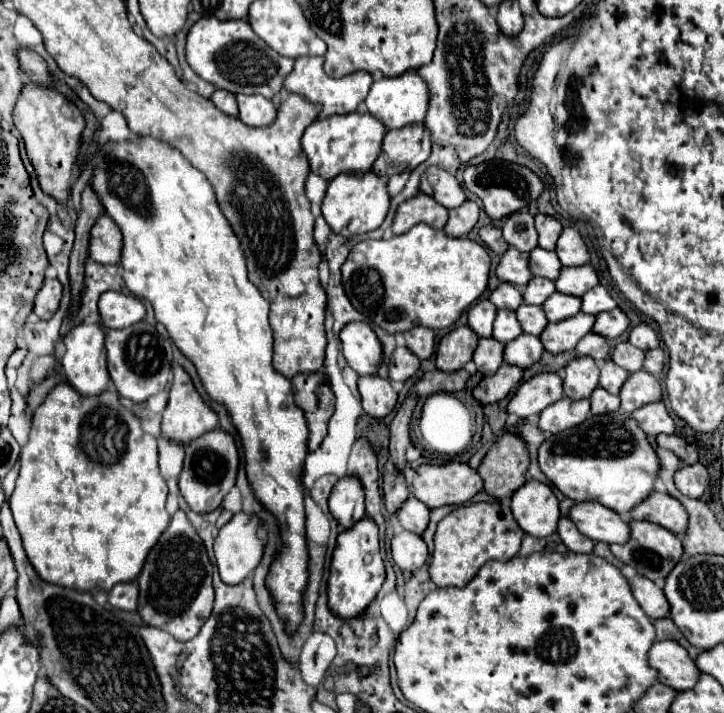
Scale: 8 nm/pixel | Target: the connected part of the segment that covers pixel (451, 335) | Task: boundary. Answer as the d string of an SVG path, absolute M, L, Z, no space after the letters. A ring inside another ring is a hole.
M460 326L460 328L448 332L438 342L436 368L442 372L460 370L466 362L472 360L476 344L478 344L478 336L468 326Z

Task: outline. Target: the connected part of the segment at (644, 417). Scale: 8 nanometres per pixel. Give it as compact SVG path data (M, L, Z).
M662 402L646 404L640 406L630 414L638 422L638 426L648 434L648 436L658 436L658 434L674 434L674 422Z

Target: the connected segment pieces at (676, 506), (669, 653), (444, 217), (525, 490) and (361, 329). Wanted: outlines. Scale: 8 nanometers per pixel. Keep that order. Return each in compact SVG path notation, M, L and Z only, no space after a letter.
M658 490L650 492L644 502L636 504L630 510L630 516L634 520L650 520L654 524L660 524L674 534L684 534L684 526L688 522L686 510L680 506L680 502L670 494Z
M672 640L654 642L648 650L648 664L658 670L658 682L674 688L676 692L690 690L700 676L694 660L688 658L684 648Z
M418 194L406 202L402 202L396 210L396 218L392 224L394 234L404 234L416 224L428 224L434 230L442 230L448 222L448 210L440 206L432 196Z
M528 480L512 496L512 514L518 526L536 538L546 538L556 532L560 510L558 500L548 484Z
M350 322L340 330L344 358L358 376L376 374L382 362L382 344L366 322Z

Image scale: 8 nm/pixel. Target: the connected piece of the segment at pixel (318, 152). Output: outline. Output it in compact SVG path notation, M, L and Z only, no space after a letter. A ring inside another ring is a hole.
M352 112L352 114L340 114L330 118L318 118L314 120L302 136L302 148L308 156L310 170L320 174L326 180L332 180L340 172L364 172L372 170L372 164L376 162L380 150L382 150L382 138L386 134L386 126L366 112Z

